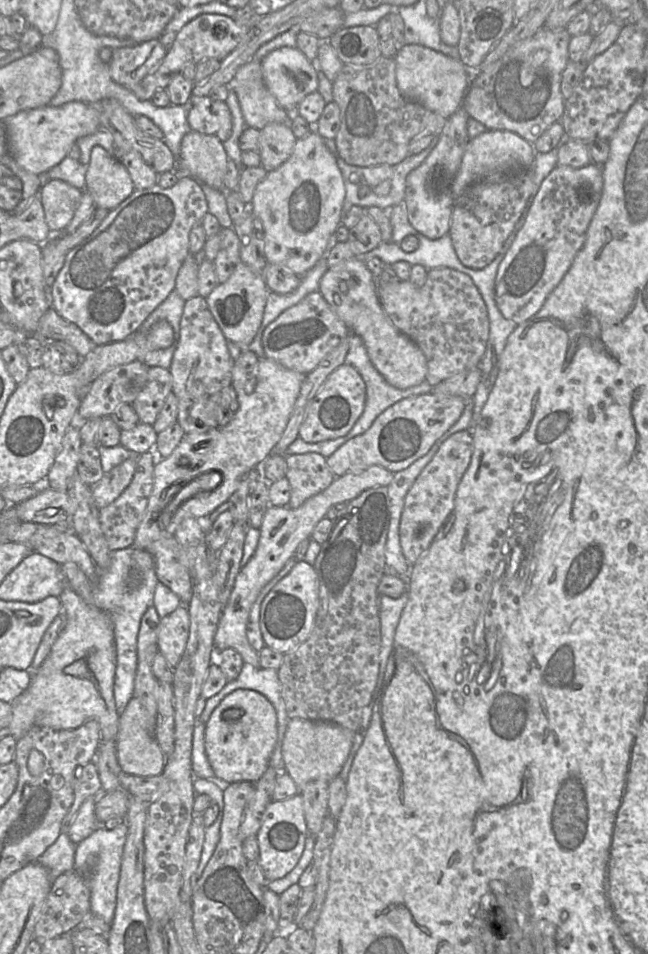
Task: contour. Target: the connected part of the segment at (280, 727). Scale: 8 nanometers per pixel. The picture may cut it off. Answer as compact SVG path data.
M245 663L239 676L228 681L223 689L215 696L206 700L205 709L196 721L206 722L214 709L230 693L237 689L250 689L261 693L272 704L277 717L277 738L270 756L268 767L278 772L285 772L282 758L282 744L287 725L290 721L281 694L281 684L276 670L256 668Z

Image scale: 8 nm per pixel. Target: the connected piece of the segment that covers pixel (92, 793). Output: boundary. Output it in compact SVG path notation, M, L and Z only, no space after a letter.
M94 762L77 767L75 777L73 784L74 802L66 816L66 826L75 817L84 800L87 798L96 799L103 792L99 771Z

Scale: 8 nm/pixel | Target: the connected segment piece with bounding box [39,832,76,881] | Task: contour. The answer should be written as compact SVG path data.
M62 832L57 841L41 856L39 862L49 871L52 879L75 869L76 844L71 841L65 832Z

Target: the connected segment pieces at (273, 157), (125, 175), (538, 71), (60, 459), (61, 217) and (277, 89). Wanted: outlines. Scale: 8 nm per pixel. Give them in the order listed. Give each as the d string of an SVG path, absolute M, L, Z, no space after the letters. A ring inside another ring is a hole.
M277 122L267 124L259 132L260 166L267 172L274 171L290 157L297 138L289 124Z
M101 147L91 150L85 176L86 188L96 207L112 210L135 190L127 169Z
M542 27L532 36L517 42L490 67L472 72L460 108L488 129L510 131L533 144L549 126L560 123L563 116L565 98L561 92L561 80L569 62L568 48L571 38L565 27L560 29Z
M70 427L43 486L56 491L67 491L70 480L76 473L81 446L79 428Z
M49 180L39 190L45 221L51 232L64 230L72 220L83 190L62 180Z
M297 48L273 50L261 60L261 67L266 87L285 110L318 90L316 65Z

